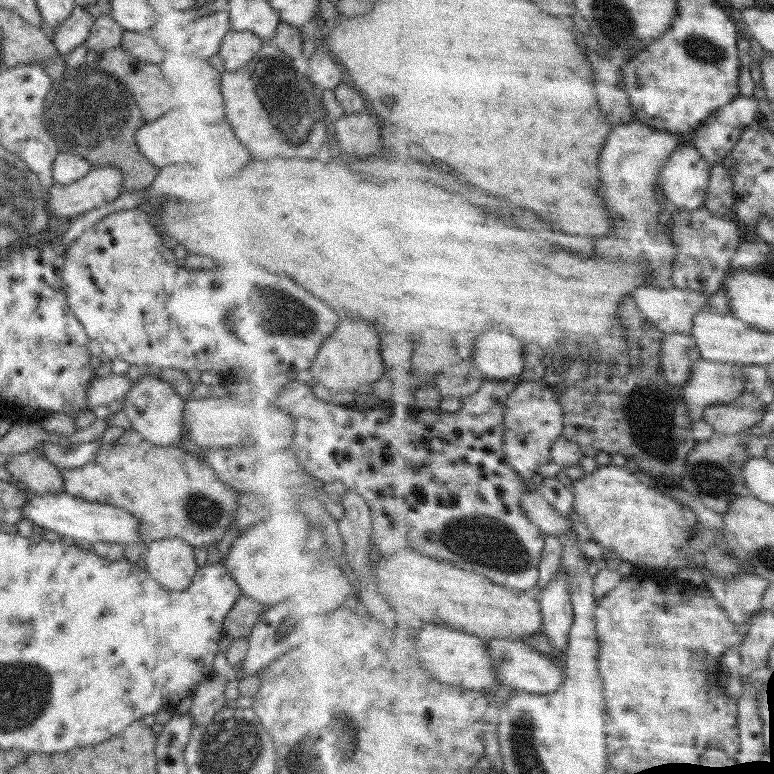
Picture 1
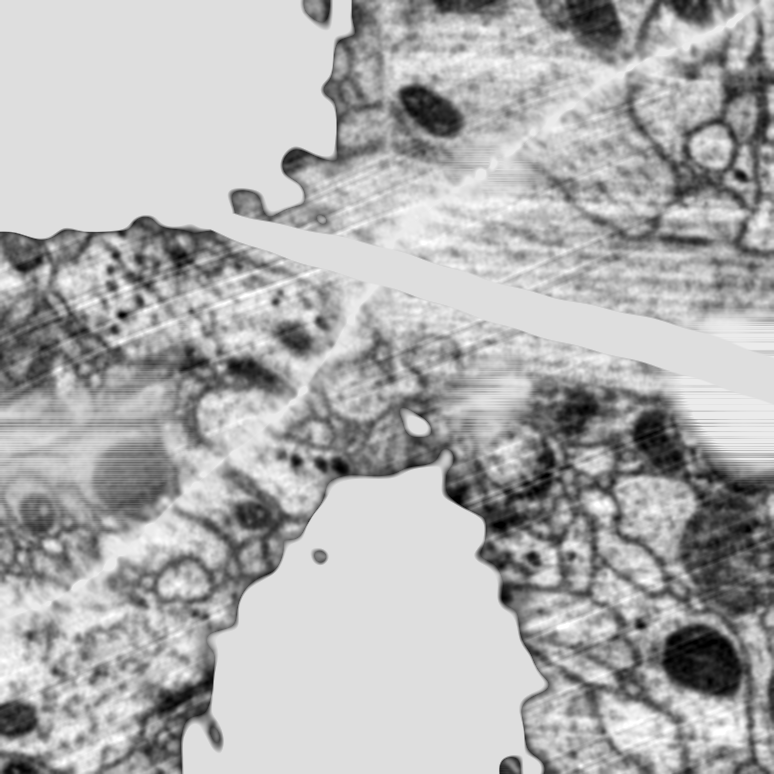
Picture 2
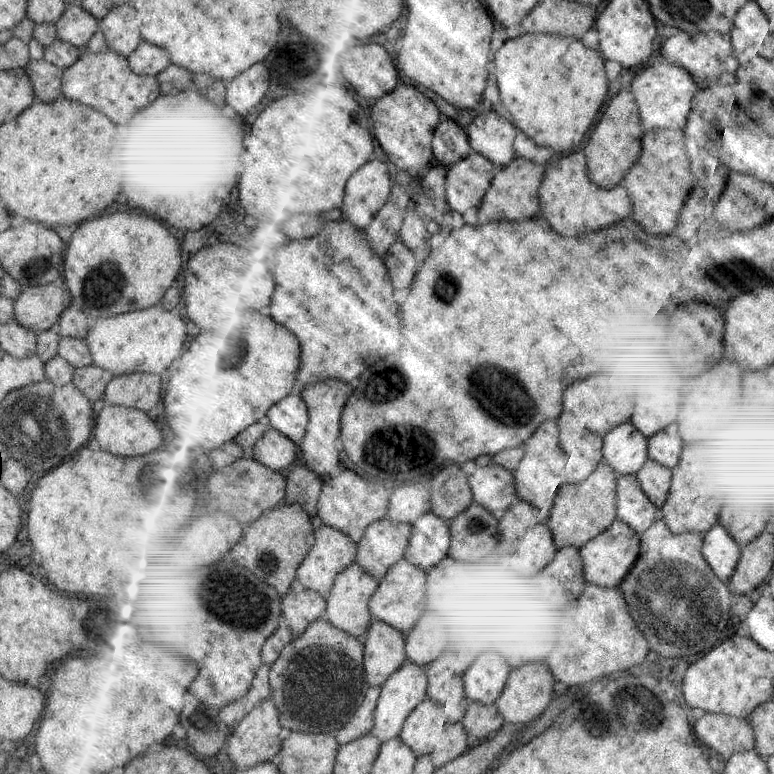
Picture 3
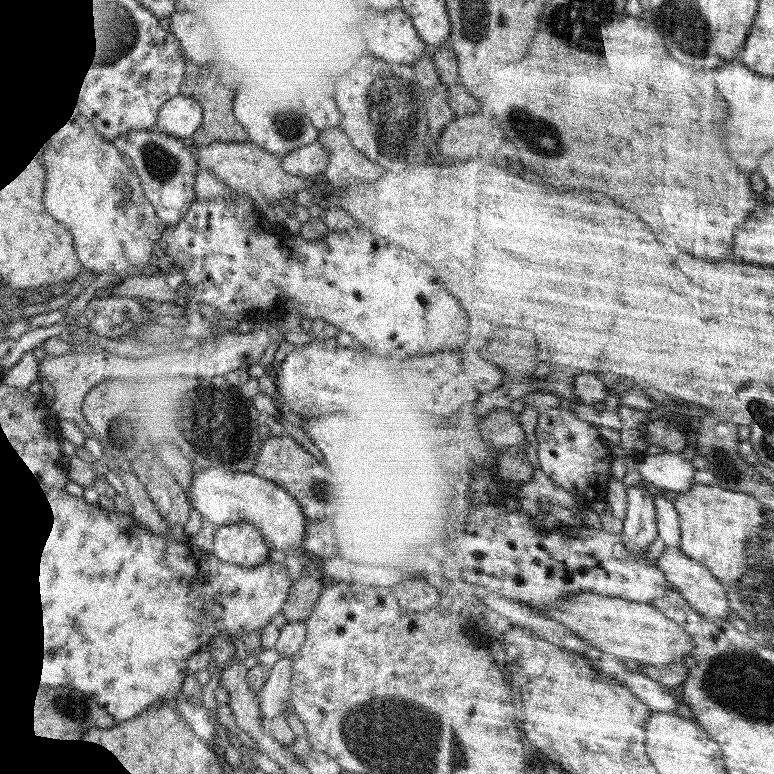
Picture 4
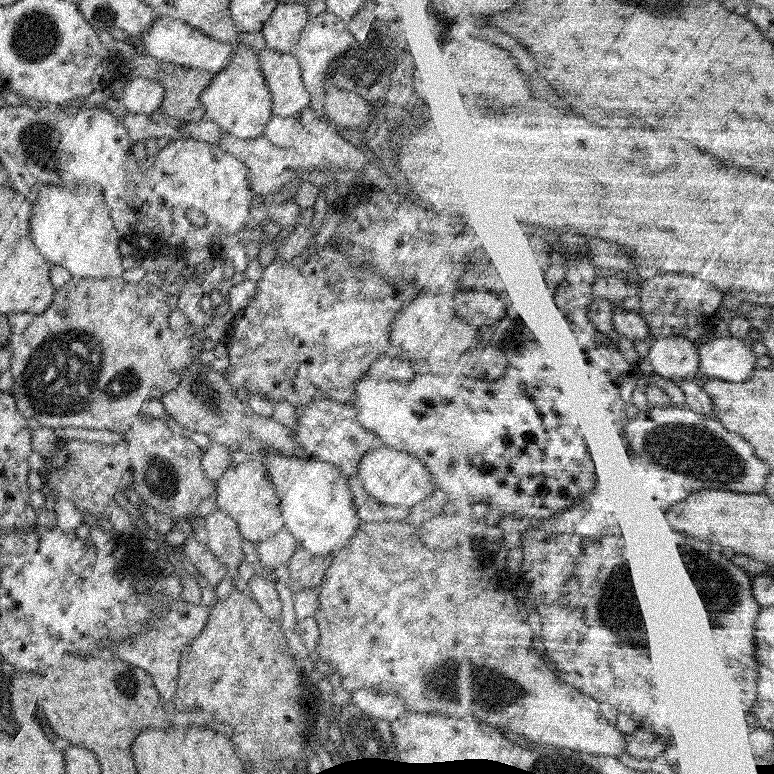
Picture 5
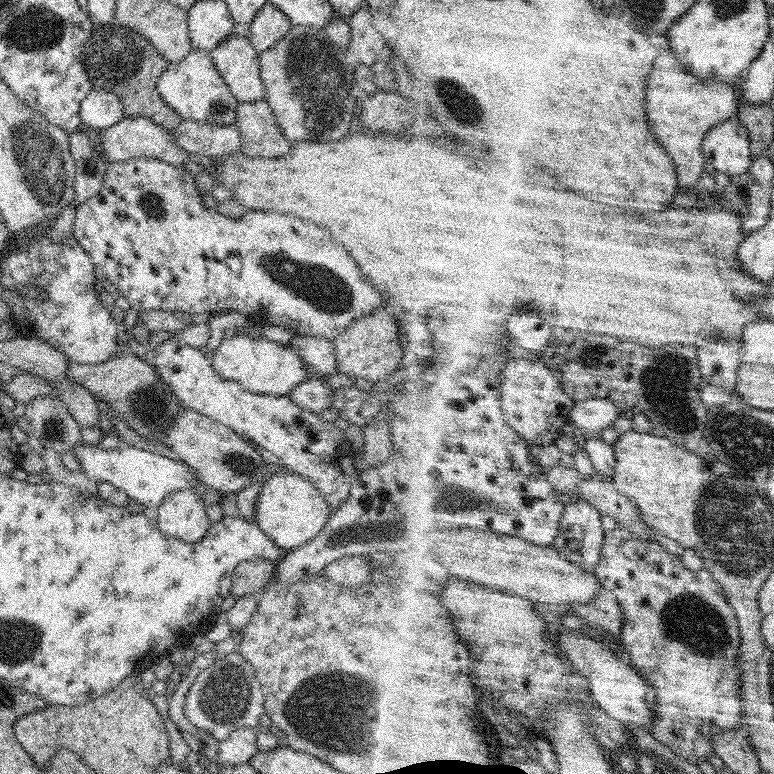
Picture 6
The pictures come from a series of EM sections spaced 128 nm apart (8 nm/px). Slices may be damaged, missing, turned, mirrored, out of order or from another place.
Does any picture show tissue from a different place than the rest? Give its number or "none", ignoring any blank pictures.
3

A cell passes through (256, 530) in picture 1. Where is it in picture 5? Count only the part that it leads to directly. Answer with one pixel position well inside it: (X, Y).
(399, 479)

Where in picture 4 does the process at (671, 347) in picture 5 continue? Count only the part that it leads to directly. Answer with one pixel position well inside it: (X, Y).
(642, 527)

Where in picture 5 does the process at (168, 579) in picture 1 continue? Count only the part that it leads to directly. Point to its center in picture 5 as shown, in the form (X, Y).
(246, 492)

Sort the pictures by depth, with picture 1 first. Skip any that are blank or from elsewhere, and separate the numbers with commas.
1, 6, 2, 4, 5

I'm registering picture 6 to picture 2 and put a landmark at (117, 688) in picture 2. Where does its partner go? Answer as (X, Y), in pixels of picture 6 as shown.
(115, 623)

